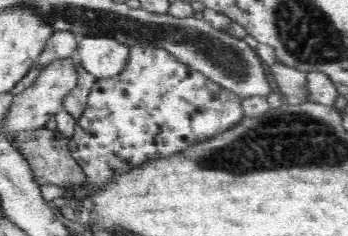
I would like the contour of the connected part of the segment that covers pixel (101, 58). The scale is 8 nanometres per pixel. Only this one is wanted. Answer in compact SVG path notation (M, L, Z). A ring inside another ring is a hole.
M88 36L78 41L80 63L97 80L110 80L127 67L131 48L115 39Z

